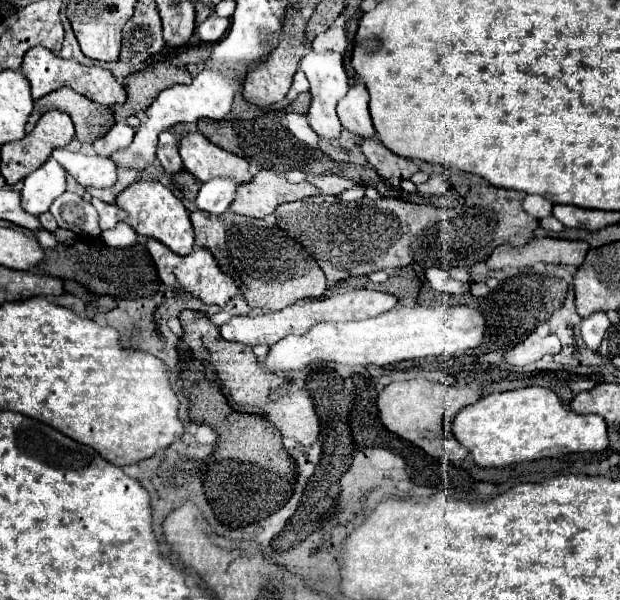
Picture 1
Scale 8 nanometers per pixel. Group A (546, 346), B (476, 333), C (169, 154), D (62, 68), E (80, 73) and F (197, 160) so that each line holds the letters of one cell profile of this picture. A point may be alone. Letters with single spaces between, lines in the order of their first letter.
A
B
C
D E
F

